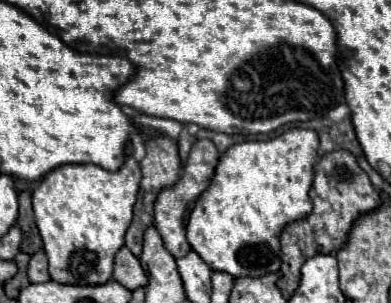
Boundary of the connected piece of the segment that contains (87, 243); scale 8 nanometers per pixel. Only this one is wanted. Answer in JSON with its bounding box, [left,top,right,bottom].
[33,147,141,285]

